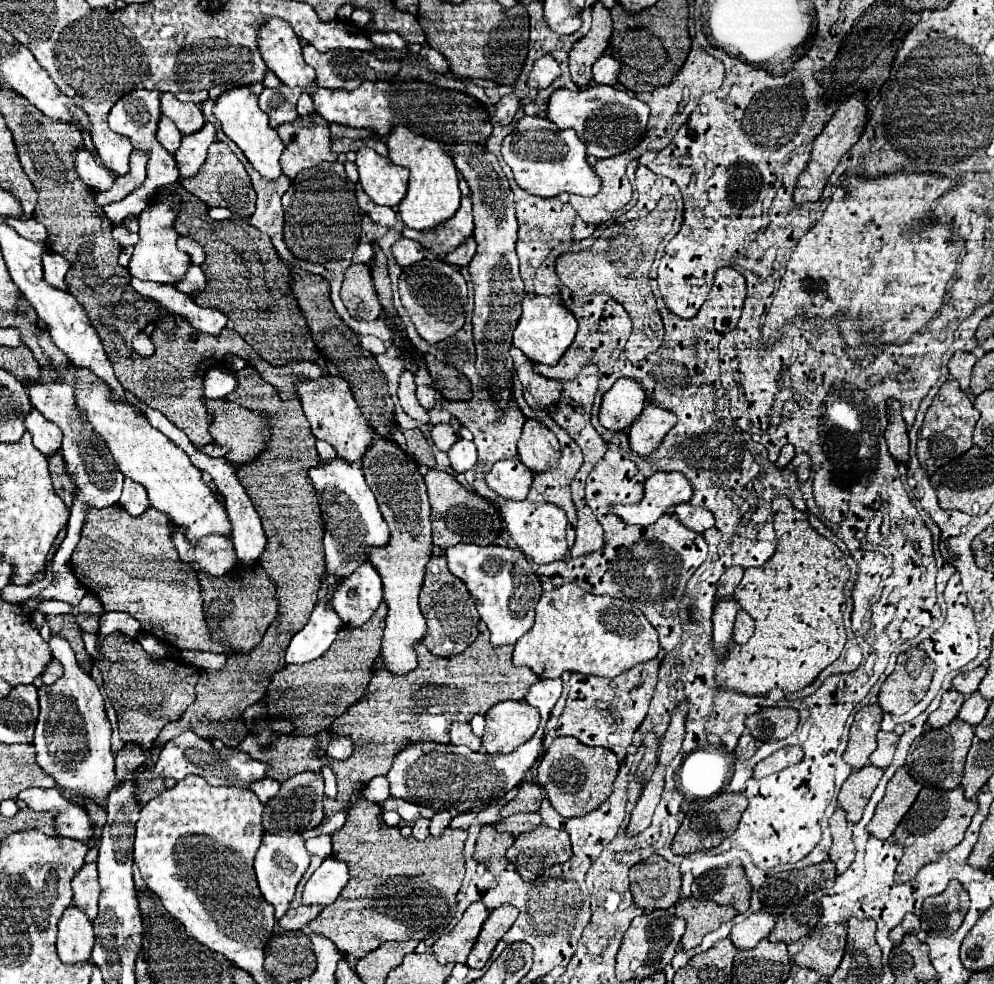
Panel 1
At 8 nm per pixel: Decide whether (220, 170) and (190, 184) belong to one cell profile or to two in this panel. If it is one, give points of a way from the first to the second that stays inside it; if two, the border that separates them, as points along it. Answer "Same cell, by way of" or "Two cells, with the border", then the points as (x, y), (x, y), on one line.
Same cell, by way of (206, 177)

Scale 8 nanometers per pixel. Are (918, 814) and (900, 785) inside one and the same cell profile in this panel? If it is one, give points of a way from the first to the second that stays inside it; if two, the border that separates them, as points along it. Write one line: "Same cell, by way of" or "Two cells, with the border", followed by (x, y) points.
Two cells, with the border (892, 837), (894, 830), (908, 813), (923, 787)

